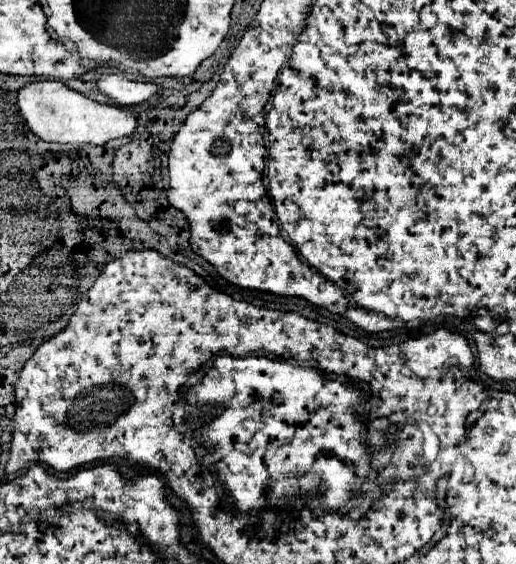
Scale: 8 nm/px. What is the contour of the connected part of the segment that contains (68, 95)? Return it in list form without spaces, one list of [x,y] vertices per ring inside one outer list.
[[[62,81],[26,83],[18,91],[18,107],[28,127],[34,131],[34,135],[38,135],[42,141],[48,141],[48,143],[104,145],[110,139],[130,135],[136,127],[134,113],[114,107],[114,105],[102,105],[98,101],[92,101],[90,97],[74,89],[68,89]]]

